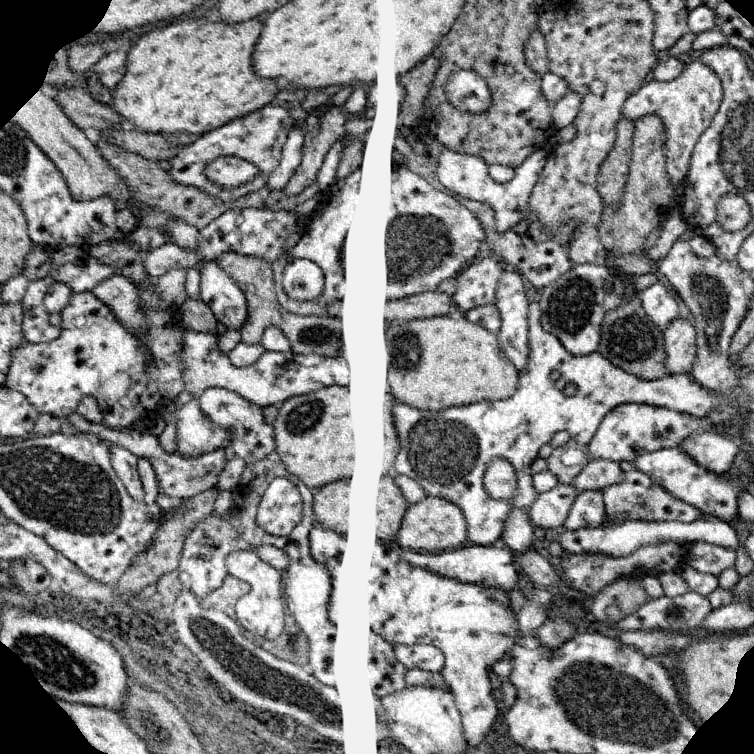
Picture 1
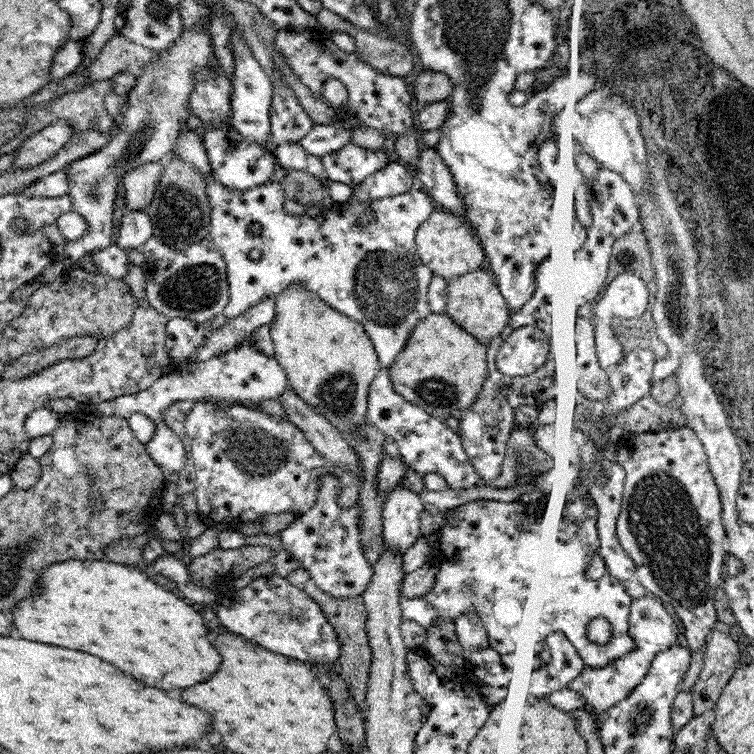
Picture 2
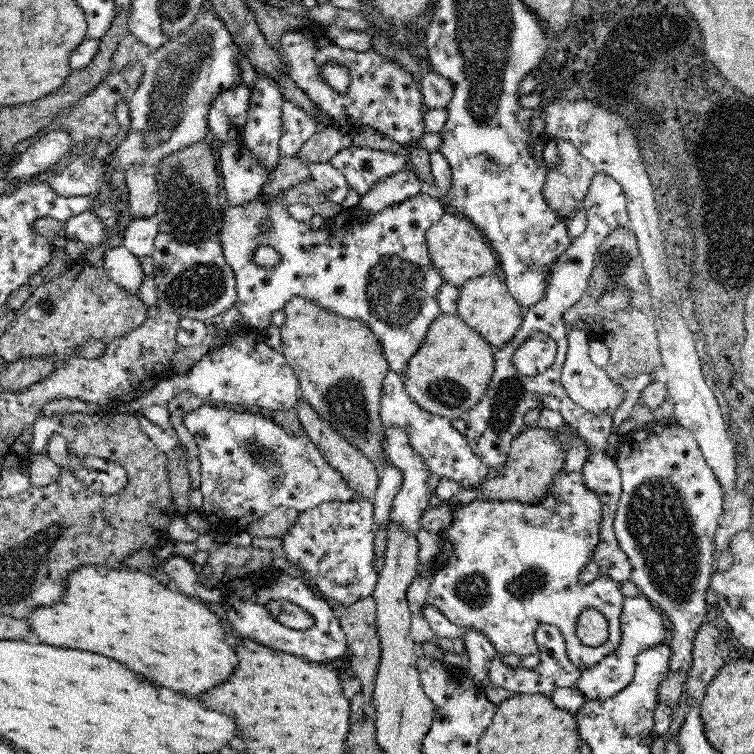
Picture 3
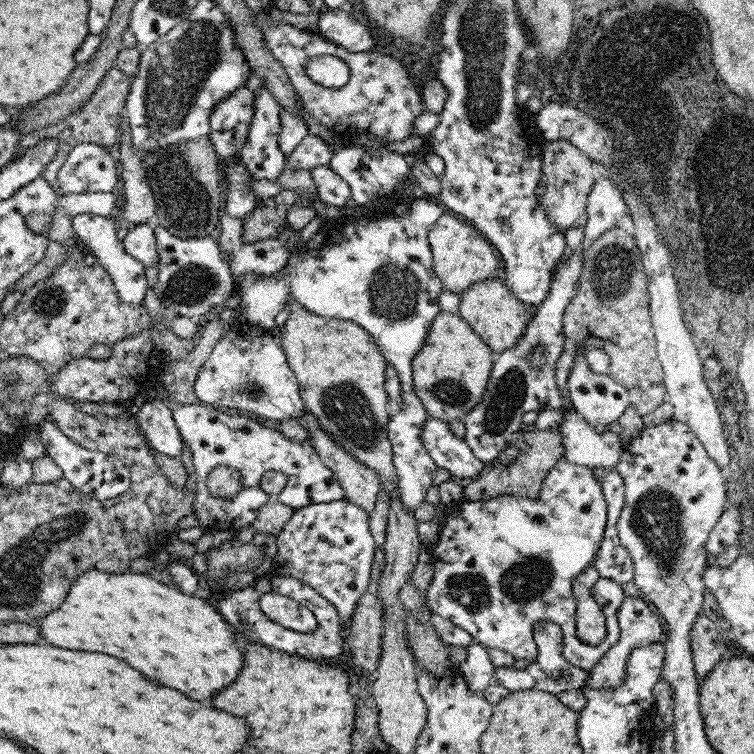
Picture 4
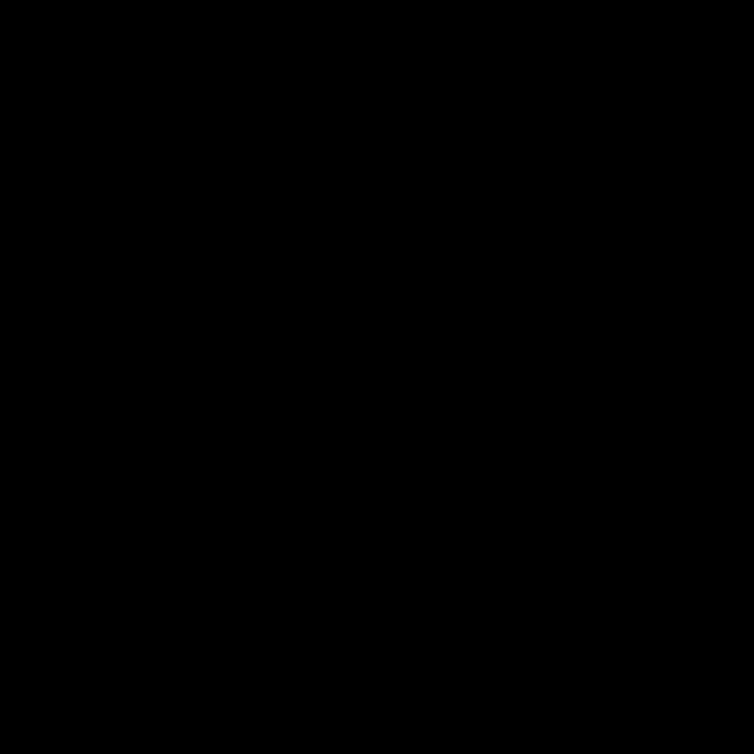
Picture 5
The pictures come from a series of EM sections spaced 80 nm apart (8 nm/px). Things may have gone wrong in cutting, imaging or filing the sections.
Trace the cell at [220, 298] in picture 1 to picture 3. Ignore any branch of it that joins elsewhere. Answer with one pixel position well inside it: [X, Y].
[413, 499]

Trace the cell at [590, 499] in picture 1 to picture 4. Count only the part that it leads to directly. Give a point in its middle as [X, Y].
[315, 151]

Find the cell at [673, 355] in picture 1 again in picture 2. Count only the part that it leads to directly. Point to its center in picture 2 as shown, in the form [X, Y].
[140, 185]

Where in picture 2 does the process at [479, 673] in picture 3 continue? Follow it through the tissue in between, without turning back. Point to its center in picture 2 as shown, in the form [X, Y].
[472, 634]

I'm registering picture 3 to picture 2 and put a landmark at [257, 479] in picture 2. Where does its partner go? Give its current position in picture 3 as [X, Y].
[266, 480]

